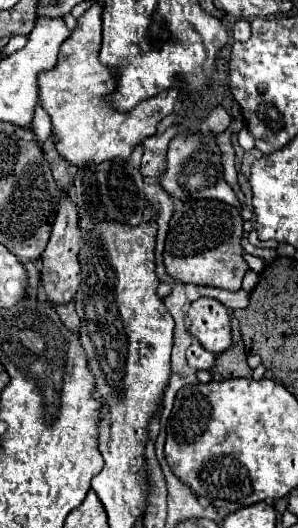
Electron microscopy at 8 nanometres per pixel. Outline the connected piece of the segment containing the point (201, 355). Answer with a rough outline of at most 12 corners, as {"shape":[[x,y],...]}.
{"shape":[[196,339],[188,347],[188,365],[196,371],[210,369],[214,355]]}

